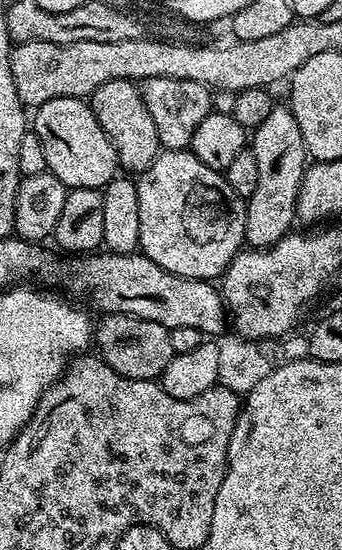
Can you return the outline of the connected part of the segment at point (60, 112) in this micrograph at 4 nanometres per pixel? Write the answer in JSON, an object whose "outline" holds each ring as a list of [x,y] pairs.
{"outline":[[[51,98],[51,102],[43,102],[32,113],[31,130],[43,146],[48,171],[64,182],[66,188],[104,189],[118,175],[115,146],[111,146],[103,126],[99,126],[93,109],[84,99]]]}

